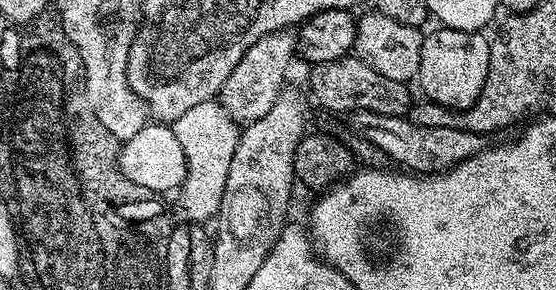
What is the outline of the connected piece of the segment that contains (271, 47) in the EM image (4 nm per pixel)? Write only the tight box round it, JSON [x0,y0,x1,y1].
[217,31,297,125]

